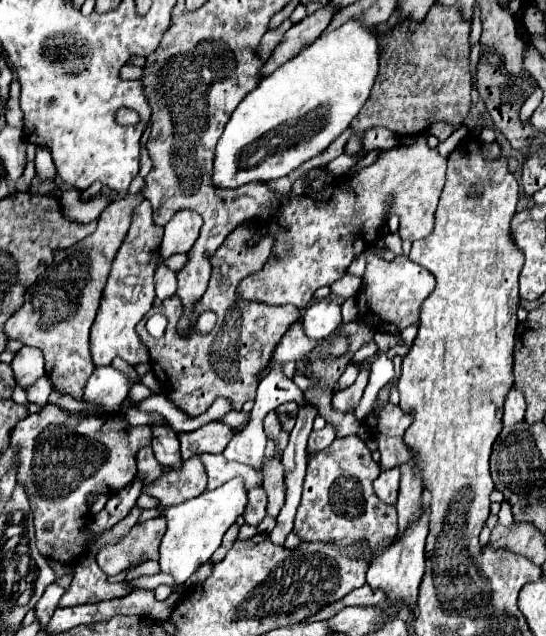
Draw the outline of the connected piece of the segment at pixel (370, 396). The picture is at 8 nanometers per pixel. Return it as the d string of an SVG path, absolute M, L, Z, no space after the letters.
M380 353L380 357L376 359L376 363L372 363L372 369L370 369L370 371L372 371L372 373L370 373L370 381L368 381L368 385L366 385L366 389L364 389L364 397L362 397L360 405L358 405L358 409L354 411L354 415L356 415L358 421L362 421L362 419L372 411L378 391L380 391L386 383L390 383L395 375L392 359L388 359L386 353Z

